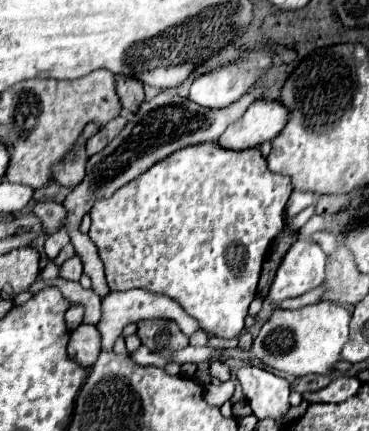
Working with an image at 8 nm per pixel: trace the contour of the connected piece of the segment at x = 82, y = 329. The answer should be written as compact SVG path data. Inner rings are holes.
M81 323L69 339L69 357L83 367L91 367L101 353L101 333L97 325Z

